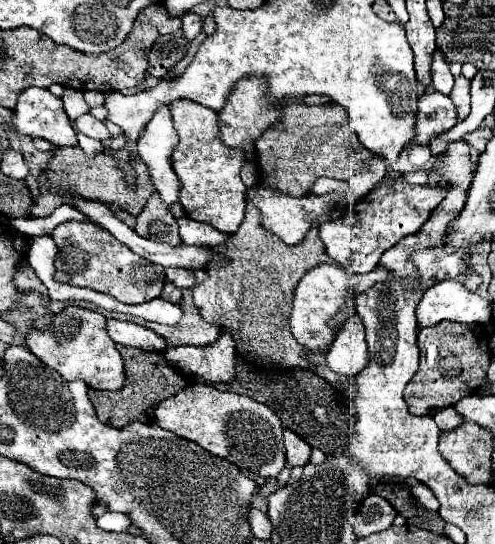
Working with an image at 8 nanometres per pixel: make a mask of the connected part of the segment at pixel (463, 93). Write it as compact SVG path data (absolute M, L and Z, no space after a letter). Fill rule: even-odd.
M463 75L455 77L455 85L449 97L457 107L457 121L463 121L469 115L469 87L471 87L471 81L467 77Z

